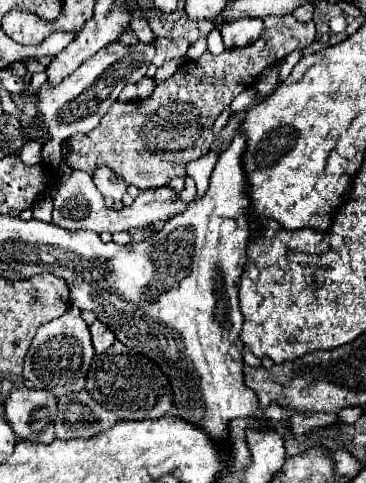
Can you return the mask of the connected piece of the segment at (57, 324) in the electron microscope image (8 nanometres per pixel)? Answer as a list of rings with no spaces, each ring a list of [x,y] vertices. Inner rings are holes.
[[[70,305],[68,311],[42,325],[28,349],[28,355],[24,359],[24,377],[30,381],[36,389],[46,389],[56,397],[62,397],[72,391],[84,389],[86,383],[86,371],[90,367],[90,361],[94,357],[94,347],[90,341],[90,329],[80,317],[80,309]]]

